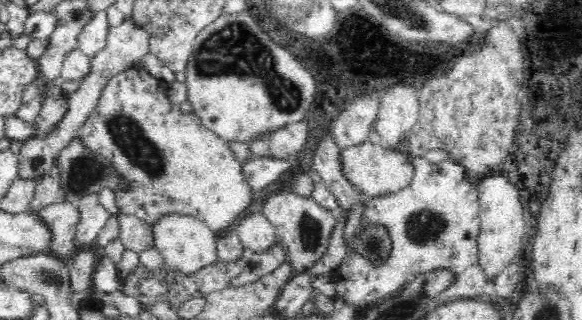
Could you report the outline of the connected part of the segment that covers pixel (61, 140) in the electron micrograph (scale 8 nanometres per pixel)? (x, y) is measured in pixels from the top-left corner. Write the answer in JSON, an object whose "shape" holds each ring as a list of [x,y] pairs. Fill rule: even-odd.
{"shape":[[[125,20],[119,26],[110,27],[106,46],[93,58],[90,58],[89,74],[80,80],[79,88],[67,96],[67,110],[64,117],[54,126],[53,130],[36,134],[24,140],[18,155],[21,177],[41,177],[47,170],[53,168],[60,153],[68,148],[69,142],[78,138],[78,133],[91,111],[99,102],[99,96],[107,85],[109,78],[117,76],[118,72],[140,65],[141,58],[149,53],[150,35],[131,20]]]}

